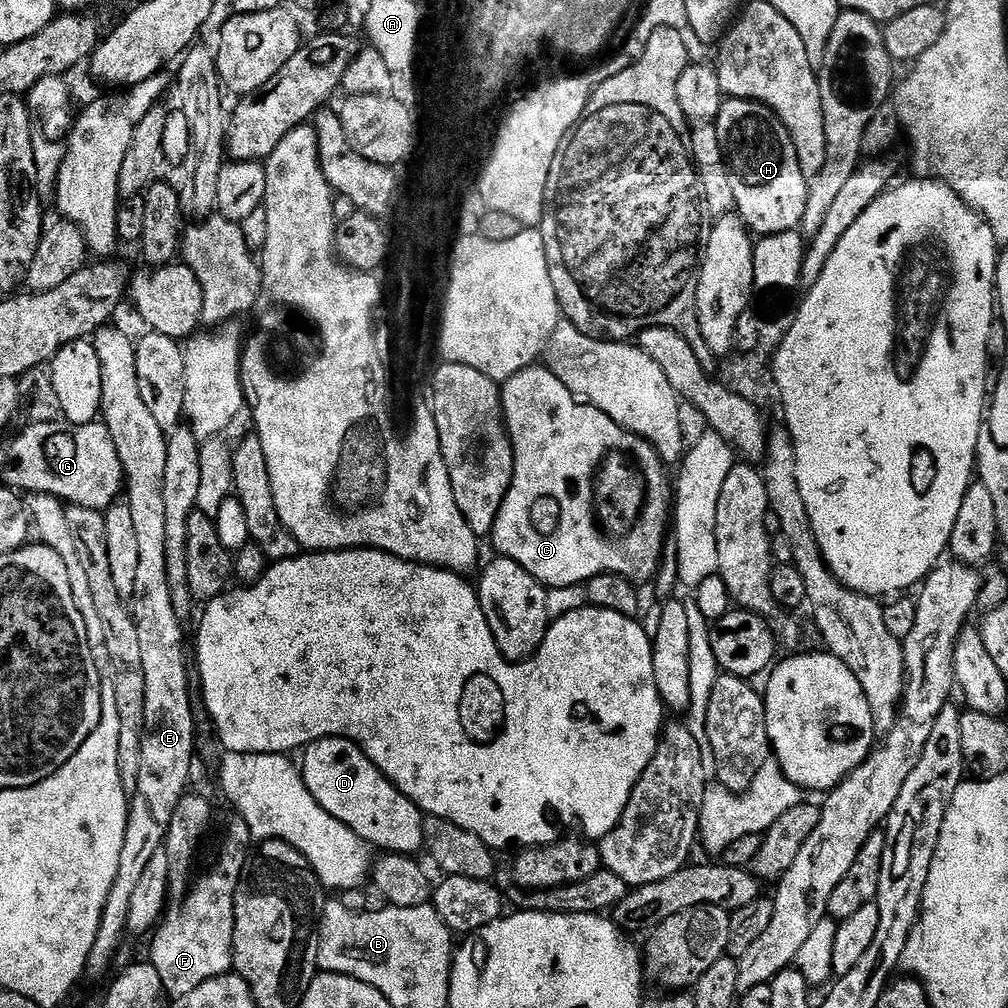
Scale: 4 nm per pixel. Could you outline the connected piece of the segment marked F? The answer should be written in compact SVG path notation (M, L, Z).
M239 818L233 821L224 836L224 845L220 848L216 865L189 890L180 908L172 906L165 911L164 919L151 937L150 962L154 970L158 970L158 978L162 978L165 993L171 999L173 996L176 1002L183 1002L190 994L194 994L202 982L227 976L233 971L234 898L242 870L254 847L246 822Z

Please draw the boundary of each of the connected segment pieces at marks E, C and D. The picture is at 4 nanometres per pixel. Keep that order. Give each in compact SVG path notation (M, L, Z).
M105 326L98 329L94 335L94 345L98 354L99 365L101 366L102 374L102 394L101 394L101 408L99 415L102 417L102 423L110 430L110 438L114 442L114 446L118 450L118 458L122 462L122 470L124 471L124 482L126 485L126 499L130 506L130 515L134 517L134 531L138 538L138 571L136 580L134 582L134 594L130 601L132 609L132 617L138 626L138 642L140 643L140 653L142 654L142 670L146 677L146 722L144 723L144 737L142 738L142 770L138 770L138 786L135 792L131 795L130 803L128 806L128 825L126 826L126 838L122 842L122 859L118 864L118 878L114 880L114 889L110 890L110 897L107 899L107 904L103 908L102 923L99 926L98 937L94 940L94 947L90 952L90 958L87 959L88 971L87 975L91 978L100 977L106 971L113 958L116 950L120 946L122 936L127 933L131 897L134 894L135 887L138 886L138 881L142 879L142 873L146 871L146 866L150 862L150 858L154 858L154 854L158 854L164 846L164 840L168 837L170 830L170 822L174 818L174 810L178 806L178 802L186 794L184 788L188 784L188 775L192 772L192 755L196 752L196 716L192 713L192 688L188 685L188 664L190 668L190 656L184 653L184 628L180 625L182 620L181 613L177 612L174 606L174 598L170 590L170 582L168 581L168 571L166 570L166 454L168 453L168 437L166 429L158 426L158 422L150 414L150 410L146 406L146 401L142 398L142 393L138 391L138 362L136 361L136 346L133 337L128 337L126 333L120 328L112 328L113 326Z
M533 366L524 368L510 379L503 381L500 389L502 406L504 407L504 422L508 425L508 436L512 440L514 450L514 478L506 498L502 502L502 510L492 527L490 543L497 549L501 556L508 556L518 566L522 566L539 584L549 589L561 588L567 590L573 586L583 585L593 580L598 574L613 572L615 576L627 576L633 582L640 580L651 581L656 571L660 569L660 560L664 556L666 537L670 532L670 505L674 500L674 488L670 483L670 476L666 471L666 465L660 459L660 455L654 450L649 440L644 440L634 433L628 432L618 422L614 422L602 410L598 410L592 404L581 402L547 366Z
M343 736L322 738L303 749L302 756L304 756L302 775L310 794L314 794L318 806L322 806L322 810L326 810L326 814L338 818L338 822L342 822L350 830L354 830L354 834L358 834L358 838L365 840L373 849L381 848L379 851L384 854L412 856L419 848L425 847L425 813L421 812L413 800L403 796L384 777L376 769L374 762L370 762L370 758L366 758L366 754L354 742L345 740Z

